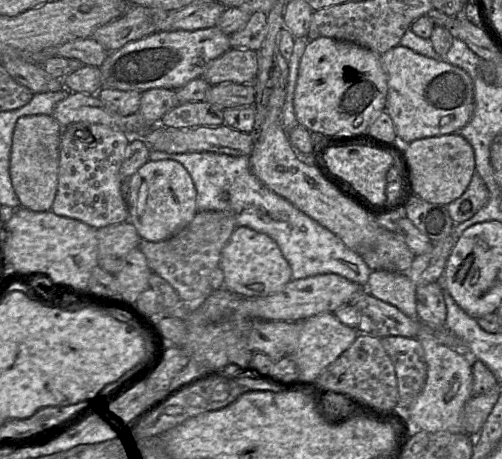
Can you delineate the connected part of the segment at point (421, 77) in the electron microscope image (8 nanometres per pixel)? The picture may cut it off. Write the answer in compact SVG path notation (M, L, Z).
M401 45L381 54L380 63L387 78L385 111L393 121L397 141L408 144L426 137L455 133L471 119L474 84L463 69Z

